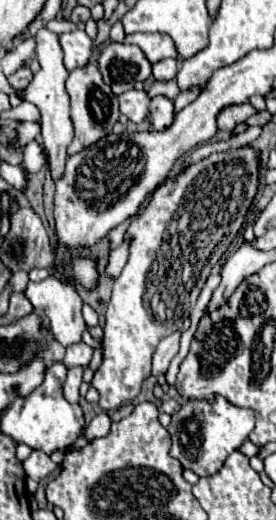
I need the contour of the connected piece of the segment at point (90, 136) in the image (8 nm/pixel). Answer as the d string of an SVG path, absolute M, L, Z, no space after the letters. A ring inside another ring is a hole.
M91 60L87 66L77 68L69 74L67 78L67 94L71 98L71 120L75 126L75 138L67 148L67 154L75 154L81 152L83 148L95 144L95 140L107 136L107 132L111 132L113 124L119 118L119 104L117 104L117 96L111 92L111 88L107 88L107 84L103 84L101 72L95 64L95 60Z

